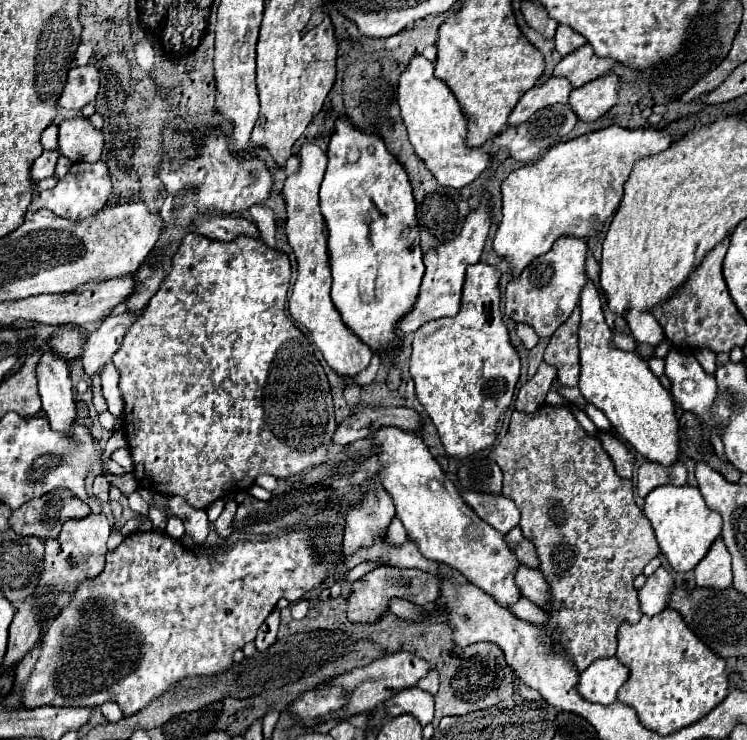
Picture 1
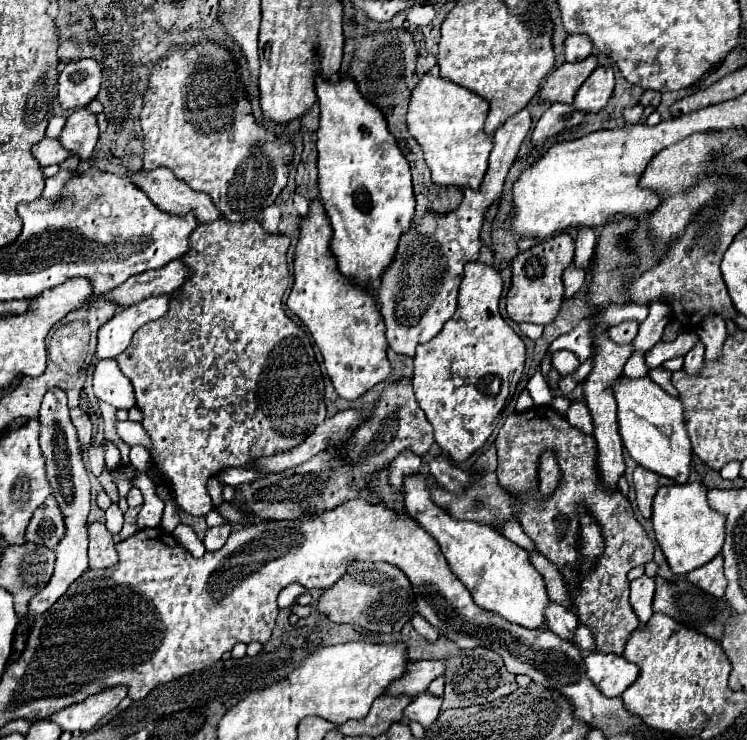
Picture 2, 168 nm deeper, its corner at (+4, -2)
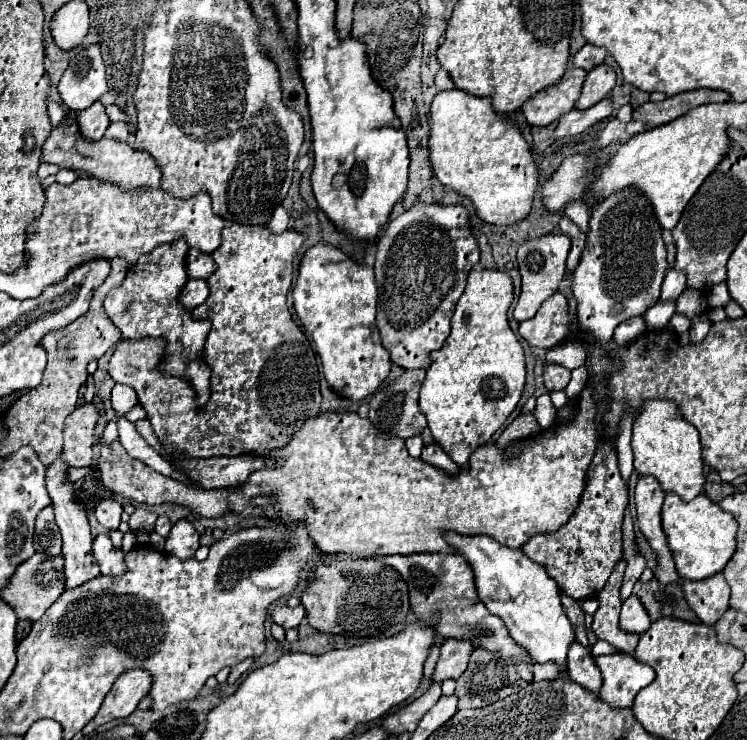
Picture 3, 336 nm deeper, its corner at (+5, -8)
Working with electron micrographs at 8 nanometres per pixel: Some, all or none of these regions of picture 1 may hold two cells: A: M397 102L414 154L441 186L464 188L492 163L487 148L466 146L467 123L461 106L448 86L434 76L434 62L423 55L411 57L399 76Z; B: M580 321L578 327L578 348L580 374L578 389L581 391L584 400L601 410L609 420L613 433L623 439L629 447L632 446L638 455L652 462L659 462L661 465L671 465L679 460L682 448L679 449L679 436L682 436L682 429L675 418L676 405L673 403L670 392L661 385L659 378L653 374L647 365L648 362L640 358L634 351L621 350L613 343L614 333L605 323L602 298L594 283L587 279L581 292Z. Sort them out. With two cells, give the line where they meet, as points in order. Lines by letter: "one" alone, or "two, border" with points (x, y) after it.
A: one
B: one

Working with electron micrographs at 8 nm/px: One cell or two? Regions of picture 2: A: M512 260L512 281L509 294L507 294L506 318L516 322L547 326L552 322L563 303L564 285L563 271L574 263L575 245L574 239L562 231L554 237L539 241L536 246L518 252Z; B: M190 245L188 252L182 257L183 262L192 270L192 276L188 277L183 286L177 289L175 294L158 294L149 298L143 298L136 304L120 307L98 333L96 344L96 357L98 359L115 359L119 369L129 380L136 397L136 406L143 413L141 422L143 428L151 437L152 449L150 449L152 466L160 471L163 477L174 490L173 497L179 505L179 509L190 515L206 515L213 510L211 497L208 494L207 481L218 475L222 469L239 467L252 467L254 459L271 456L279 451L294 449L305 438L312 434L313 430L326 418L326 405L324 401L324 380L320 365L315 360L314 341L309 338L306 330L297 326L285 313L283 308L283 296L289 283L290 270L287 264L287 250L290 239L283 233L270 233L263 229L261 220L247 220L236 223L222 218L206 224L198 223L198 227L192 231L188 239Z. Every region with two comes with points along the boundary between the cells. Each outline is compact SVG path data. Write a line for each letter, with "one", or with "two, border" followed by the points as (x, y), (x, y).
A: one
B: two, border (173, 294), (166, 312), (161, 317), (143, 323), (132, 334), (126, 347), (113, 358)

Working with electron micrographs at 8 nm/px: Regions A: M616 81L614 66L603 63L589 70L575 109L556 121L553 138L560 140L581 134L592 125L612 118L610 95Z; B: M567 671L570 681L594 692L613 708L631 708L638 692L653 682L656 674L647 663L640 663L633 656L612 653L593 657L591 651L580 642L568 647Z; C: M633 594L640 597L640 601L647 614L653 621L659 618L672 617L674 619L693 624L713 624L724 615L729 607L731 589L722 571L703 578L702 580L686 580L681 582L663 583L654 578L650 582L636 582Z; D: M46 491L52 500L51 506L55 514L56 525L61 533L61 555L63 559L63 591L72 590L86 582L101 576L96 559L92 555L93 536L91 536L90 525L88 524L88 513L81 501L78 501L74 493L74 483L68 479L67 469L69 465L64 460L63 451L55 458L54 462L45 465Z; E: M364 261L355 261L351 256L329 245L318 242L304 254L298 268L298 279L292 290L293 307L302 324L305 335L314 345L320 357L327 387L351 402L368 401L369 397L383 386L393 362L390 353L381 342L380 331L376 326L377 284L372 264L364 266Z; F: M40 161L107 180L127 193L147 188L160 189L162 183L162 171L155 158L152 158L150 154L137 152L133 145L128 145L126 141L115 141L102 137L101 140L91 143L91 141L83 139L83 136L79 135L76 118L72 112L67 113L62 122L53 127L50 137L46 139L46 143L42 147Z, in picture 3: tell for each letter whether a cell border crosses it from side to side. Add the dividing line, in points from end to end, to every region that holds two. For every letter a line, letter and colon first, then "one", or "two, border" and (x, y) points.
A: two, border (609, 97), (607, 96), (585, 109), (575, 109)
B: two, border (595, 657), (594, 662), (601, 676), (598, 694)
C: two, border (680, 582), (689, 607), (701, 622)
D: one
E: one
F: one

